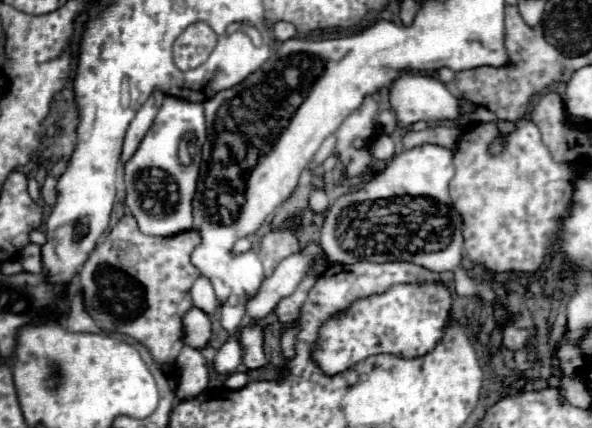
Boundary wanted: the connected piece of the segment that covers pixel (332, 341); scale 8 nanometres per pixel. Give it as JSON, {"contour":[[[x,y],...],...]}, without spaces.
{"contour":[[[430,282],[430,284],[396,284],[384,294],[368,296],[368,298],[354,302],[342,316],[328,320],[320,330],[320,346],[314,352],[316,362],[320,364],[320,368],[326,374],[338,374],[338,372],[352,368],[356,362],[360,362],[372,354],[388,352],[388,354],[402,356],[402,358],[424,356],[442,338],[450,308],[452,308],[452,298],[444,284],[434,284],[434,282]]]}

